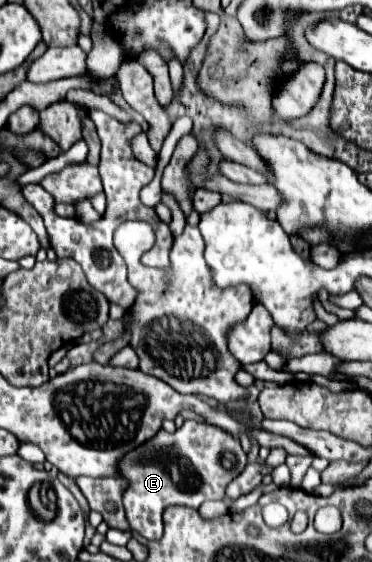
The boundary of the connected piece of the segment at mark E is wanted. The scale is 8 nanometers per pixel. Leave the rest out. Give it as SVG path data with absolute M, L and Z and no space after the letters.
M186 420L174 434L160 430L152 440L134 452L128 452L124 460L120 460L120 472L124 472L124 478L130 480L128 492L124 492L124 508L130 530L138 532L146 540L160 540L164 532L164 508L174 504L198 508L208 500L222 500L224 488L238 478L244 468L246 454L240 442L216 426Z

